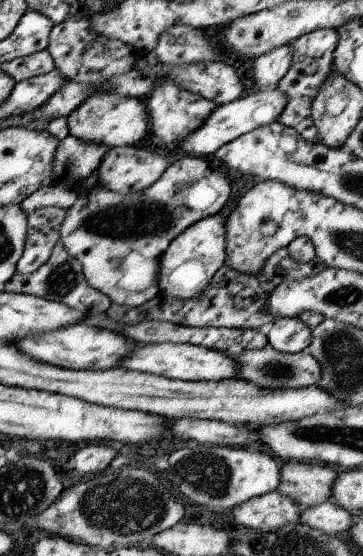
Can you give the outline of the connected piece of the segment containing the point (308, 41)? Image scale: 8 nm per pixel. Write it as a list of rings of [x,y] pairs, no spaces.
[[[314,30],[310,34],[296,38],[290,44],[292,46],[292,66],[282,76],[282,80],[276,84],[276,88],[288,96],[288,102],[282,110],[282,114],[278,116],[278,122],[288,126],[288,128],[294,128],[310,144],[318,142],[318,128],[314,126],[314,120],[312,120],[312,100],[314,100],[316,92],[320,90],[322,82],[332,72],[336,44],[338,44],[338,32],[336,30]]]

